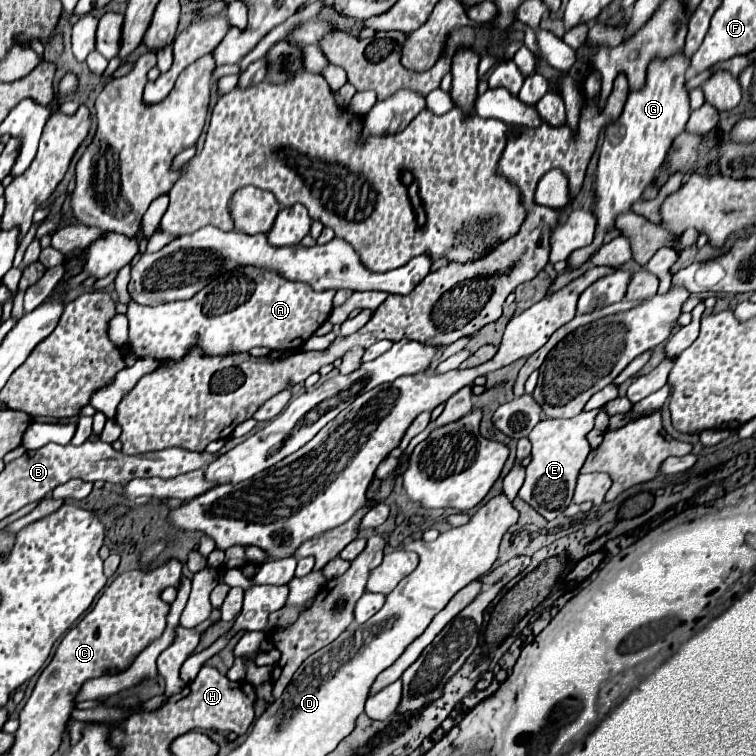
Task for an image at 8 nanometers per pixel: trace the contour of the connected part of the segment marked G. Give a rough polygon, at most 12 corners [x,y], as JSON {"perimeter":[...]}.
{"perimeter":[[684,51],[652,59],[606,125],[596,237],[578,269],[652,183],[690,117]]}

